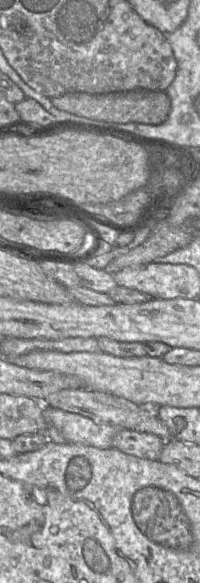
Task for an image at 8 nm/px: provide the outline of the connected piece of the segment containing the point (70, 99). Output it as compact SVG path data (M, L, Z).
M136 89L132 91L90 94L69 92L51 98L55 107L82 117L113 123L143 123L160 125L165 122L171 111L171 99L166 91Z

